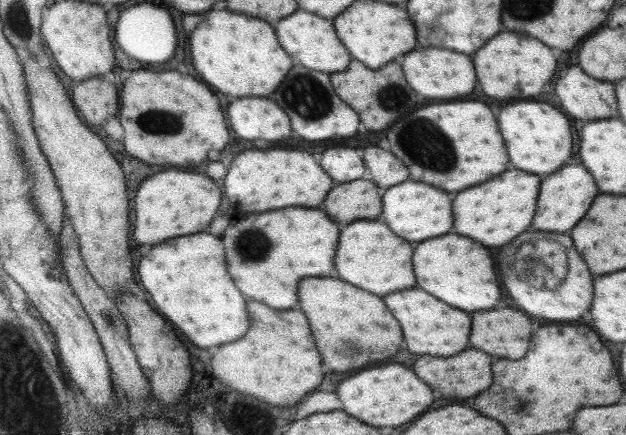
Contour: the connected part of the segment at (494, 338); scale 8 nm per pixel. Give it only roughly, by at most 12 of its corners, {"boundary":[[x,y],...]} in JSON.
{"boundary":[[513,308],[471,314],[469,344],[525,356],[529,318]]}

